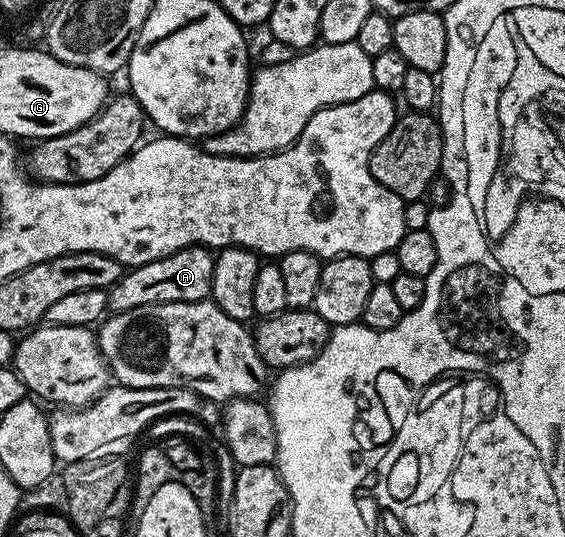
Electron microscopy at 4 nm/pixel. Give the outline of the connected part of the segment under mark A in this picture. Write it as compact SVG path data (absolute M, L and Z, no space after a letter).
M190 246L144 266L130 267L107 290L111 312L157 305L158 302L195 302L211 298L215 254L205 246Z

